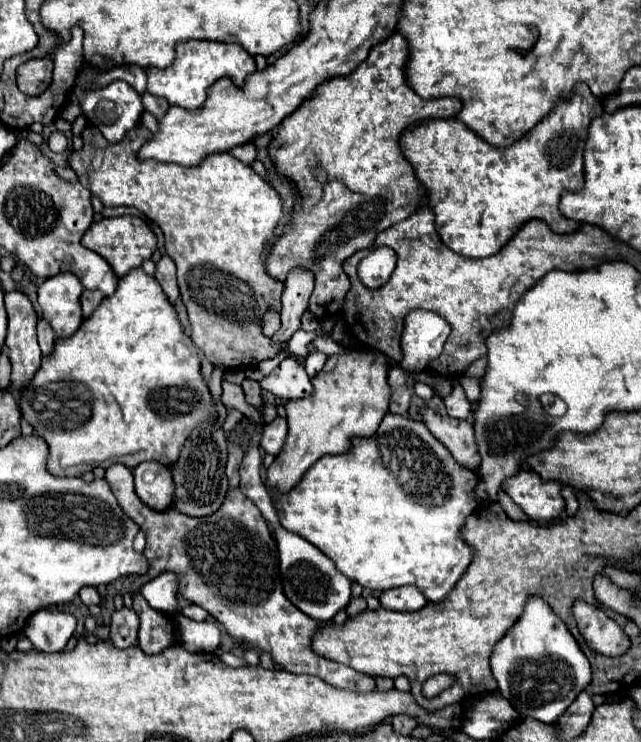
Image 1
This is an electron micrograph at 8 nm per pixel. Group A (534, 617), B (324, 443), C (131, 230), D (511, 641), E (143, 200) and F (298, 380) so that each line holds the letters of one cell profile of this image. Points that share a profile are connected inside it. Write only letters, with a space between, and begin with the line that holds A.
A D
B
C
E
F

